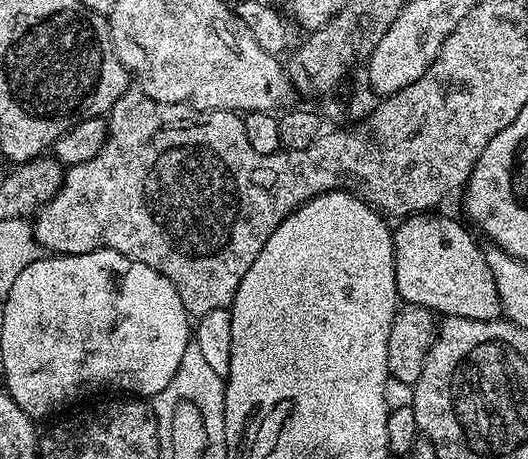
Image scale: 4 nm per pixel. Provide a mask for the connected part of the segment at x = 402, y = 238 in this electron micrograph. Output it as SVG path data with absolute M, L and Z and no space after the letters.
M437 214L406 216L398 223L401 224L398 228L392 229L393 261L395 262L398 297L405 304L418 304L442 317L458 316L468 320L498 319L502 315L499 290L491 274L491 266L487 266L483 248L473 241L474 233L464 223L461 225L459 221L452 220L449 216L433 215Z

